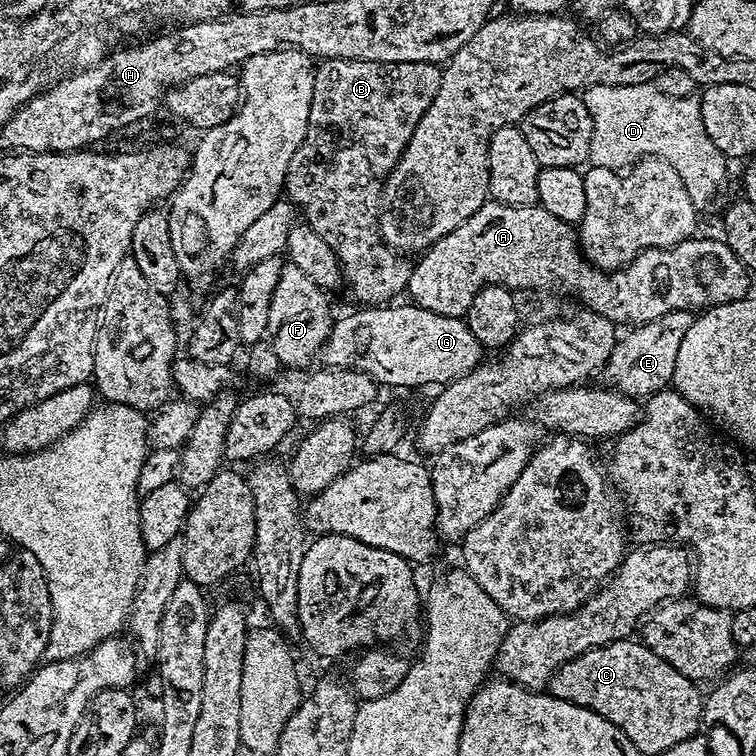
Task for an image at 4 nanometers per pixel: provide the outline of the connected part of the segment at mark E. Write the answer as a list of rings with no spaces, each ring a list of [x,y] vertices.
[[[674,310],[670,314],[662,314],[662,318],[651,320],[645,324],[633,327],[629,336],[621,335],[617,339],[608,363],[602,369],[607,383],[617,392],[633,398],[651,398],[655,392],[663,392],[671,385],[674,378],[674,362],[678,362],[678,350],[682,346],[682,338],[686,338],[686,330],[690,330],[694,316],[686,310]]]

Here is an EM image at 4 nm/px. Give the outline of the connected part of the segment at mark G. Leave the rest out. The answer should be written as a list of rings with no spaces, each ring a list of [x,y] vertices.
[[[413,302],[398,305],[364,306],[341,319],[335,319],[322,349],[323,363],[327,367],[348,368],[365,373],[382,386],[412,388],[428,384],[443,386],[472,372],[483,361],[484,349],[461,317],[432,312]]]

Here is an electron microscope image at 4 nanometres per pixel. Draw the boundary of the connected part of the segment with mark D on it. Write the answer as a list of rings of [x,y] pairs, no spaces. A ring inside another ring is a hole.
[[[649,82],[622,86],[599,84],[583,89],[582,97],[593,122],[588,159],[593,167],[621,171],[645,156],[656,156],[678,170],[678,178],[682,178],[682,186],[686,186],[686,194],[690,194],[690,202],[694,202],[696,209],[704,210],[719,194],[730,164],[706,132],[699,95],[672,98]]]

